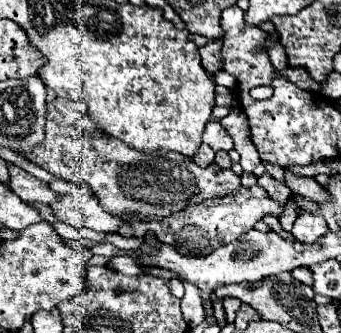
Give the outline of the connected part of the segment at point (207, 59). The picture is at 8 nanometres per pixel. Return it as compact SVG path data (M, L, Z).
M214 40L214 42L210 42L208 46L200 48L200 56L202 56L202 66L204 66L204 70L206 70L206 72L208 72L210 76L214 76L216 72L220 72L220 70L222 70L220 46L222 46L222 42L220 42L220 40Z

